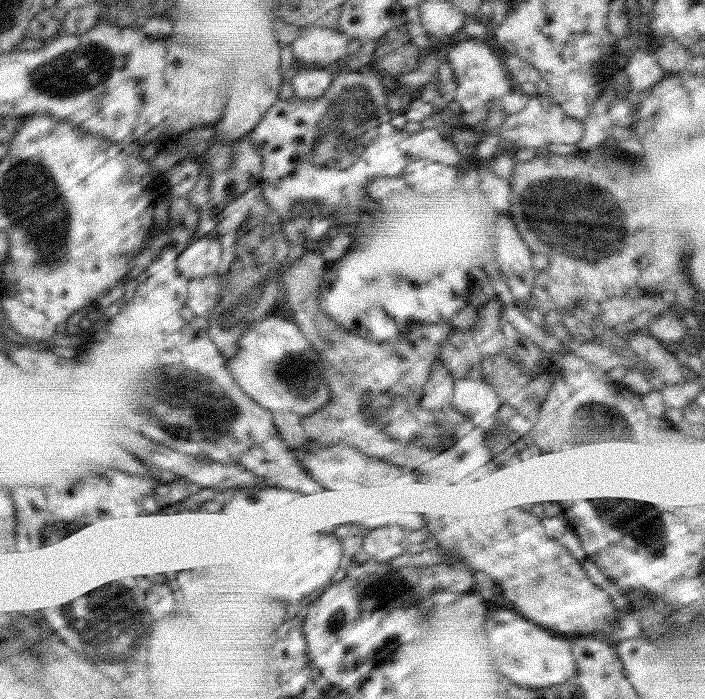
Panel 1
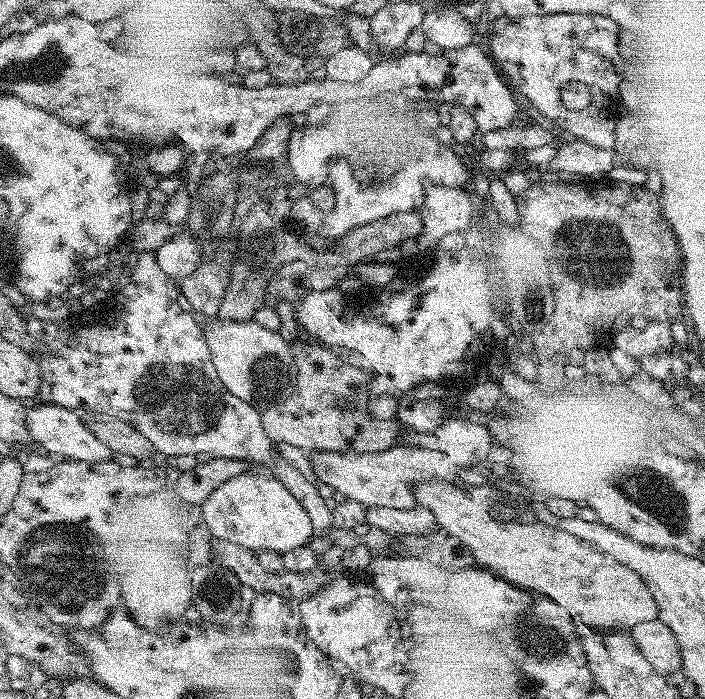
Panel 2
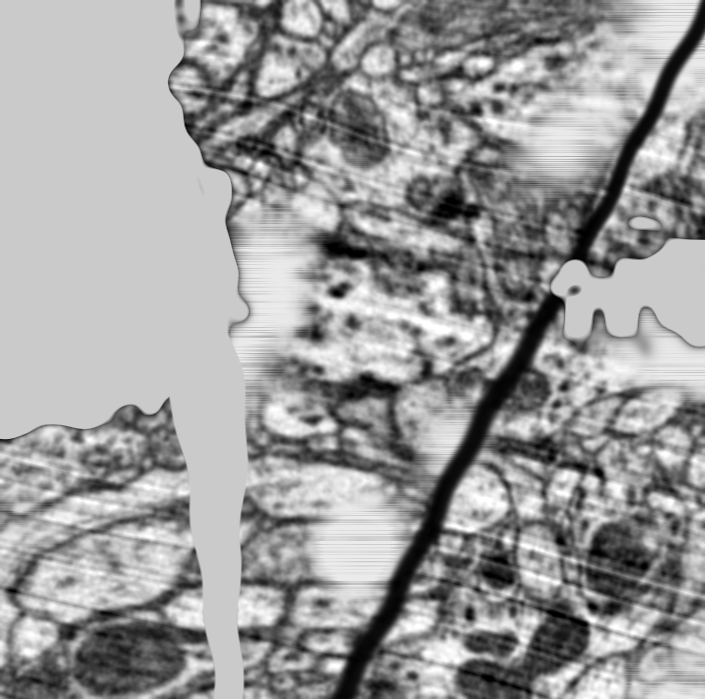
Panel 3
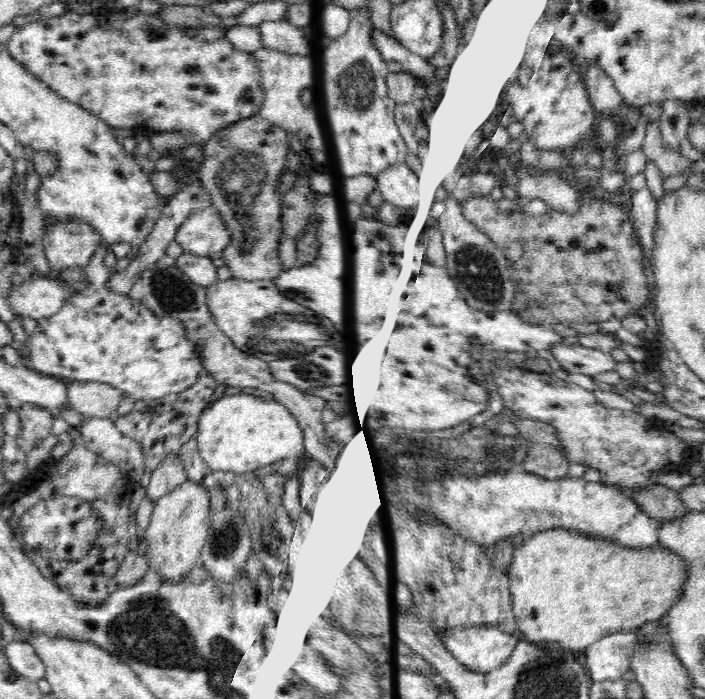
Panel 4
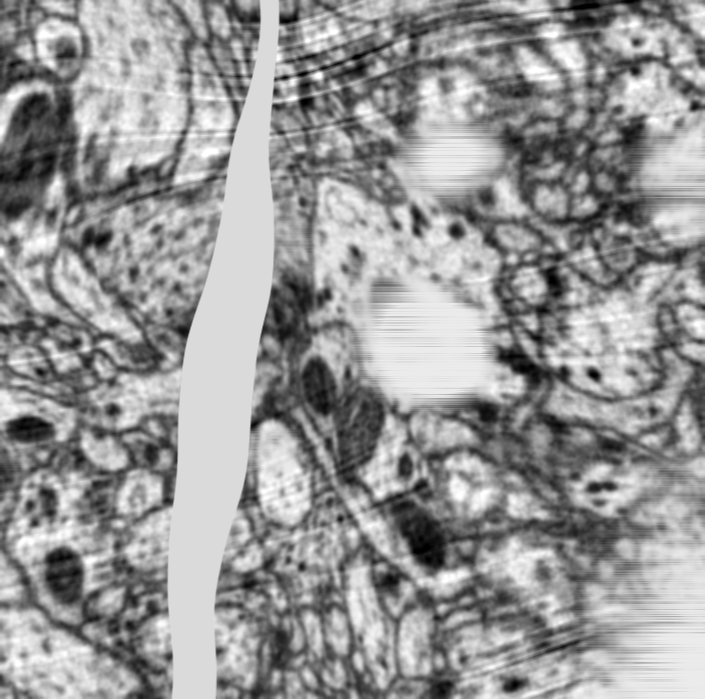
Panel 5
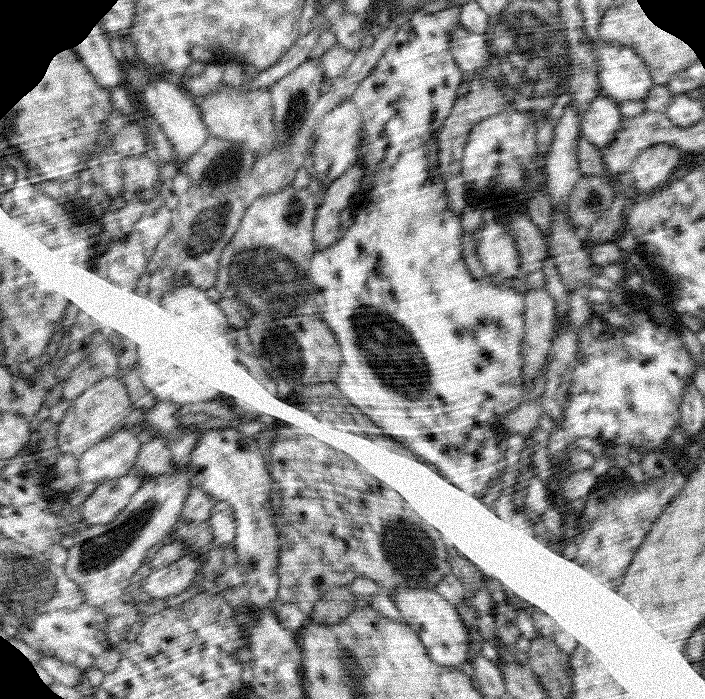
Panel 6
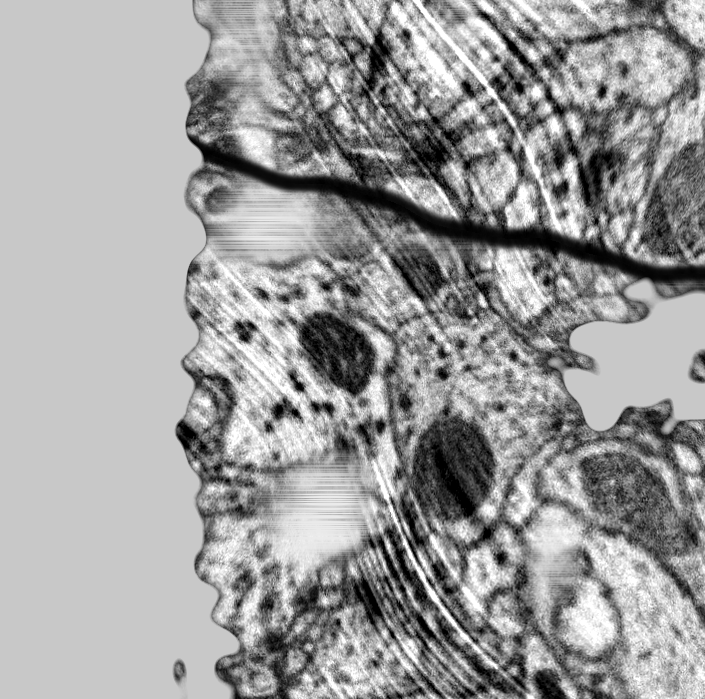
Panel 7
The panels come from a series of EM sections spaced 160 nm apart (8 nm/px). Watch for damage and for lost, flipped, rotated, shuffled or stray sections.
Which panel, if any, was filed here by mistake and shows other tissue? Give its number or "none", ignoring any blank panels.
none

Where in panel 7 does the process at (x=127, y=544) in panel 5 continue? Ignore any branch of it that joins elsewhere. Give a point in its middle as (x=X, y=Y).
(x=493, y=180)

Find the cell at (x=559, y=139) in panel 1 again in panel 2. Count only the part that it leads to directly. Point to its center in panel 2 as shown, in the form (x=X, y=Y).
(x=578, y=157)

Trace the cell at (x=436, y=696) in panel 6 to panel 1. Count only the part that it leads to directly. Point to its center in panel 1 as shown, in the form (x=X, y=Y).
(x=376, y=402)

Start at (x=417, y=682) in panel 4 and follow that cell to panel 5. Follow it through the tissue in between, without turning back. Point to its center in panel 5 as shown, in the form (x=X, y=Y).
(x=63, y=358)

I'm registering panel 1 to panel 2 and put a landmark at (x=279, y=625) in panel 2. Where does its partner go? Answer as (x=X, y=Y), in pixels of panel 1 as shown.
(x=288, y=662)

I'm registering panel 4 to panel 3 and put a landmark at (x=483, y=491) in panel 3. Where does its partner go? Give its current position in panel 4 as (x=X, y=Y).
(x=234, y=441)

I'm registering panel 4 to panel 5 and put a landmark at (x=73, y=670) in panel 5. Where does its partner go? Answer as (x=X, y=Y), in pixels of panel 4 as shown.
(x=67, y=624)

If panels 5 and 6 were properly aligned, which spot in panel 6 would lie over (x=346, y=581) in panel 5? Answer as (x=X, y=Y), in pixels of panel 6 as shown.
(x=181, y=211)

